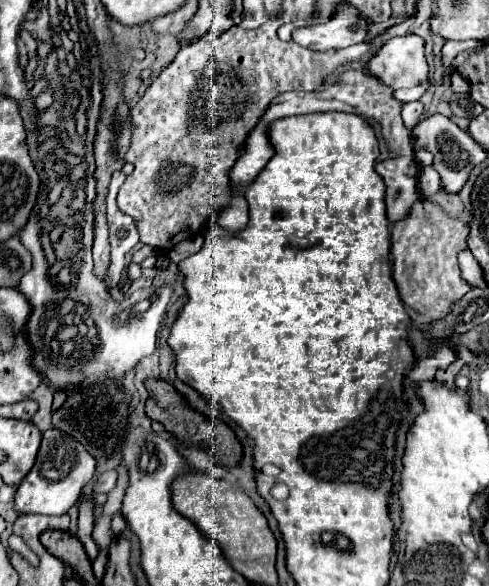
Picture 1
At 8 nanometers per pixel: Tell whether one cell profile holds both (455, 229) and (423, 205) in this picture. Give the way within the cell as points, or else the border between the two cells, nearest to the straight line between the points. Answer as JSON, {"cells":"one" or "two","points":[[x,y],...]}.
{"cells":"one","points":[[440,215]]}

